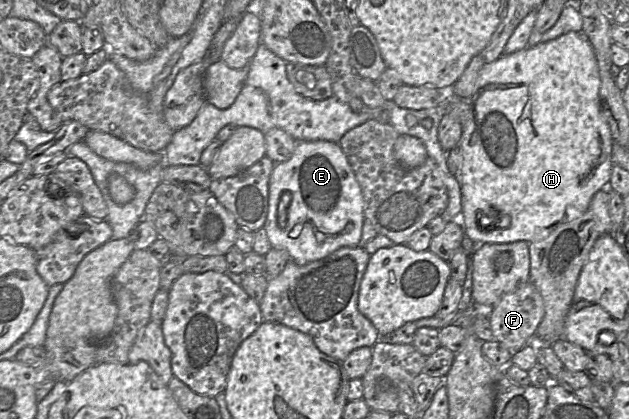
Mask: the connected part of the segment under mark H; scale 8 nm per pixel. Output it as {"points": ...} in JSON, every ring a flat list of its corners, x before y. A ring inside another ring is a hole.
{"points":[[570,31,553,40,527,46,511,54,501,55,480,70,475,83,475,93,470,98,472,103,471,117,462,127,462,135,458,145,462,154,462,165,458,174,461,187,461,222,466,236,479,245,515,241,531,243,547,236,558,224,567,223,580,217,587,210,594,194,599,190,608,189,606,187,610,181,613,165,611,161,613,139,610,128,600,113,599,90,598,61,590,41,582,32],[498,215,510,216,508,227,496,227]]}

